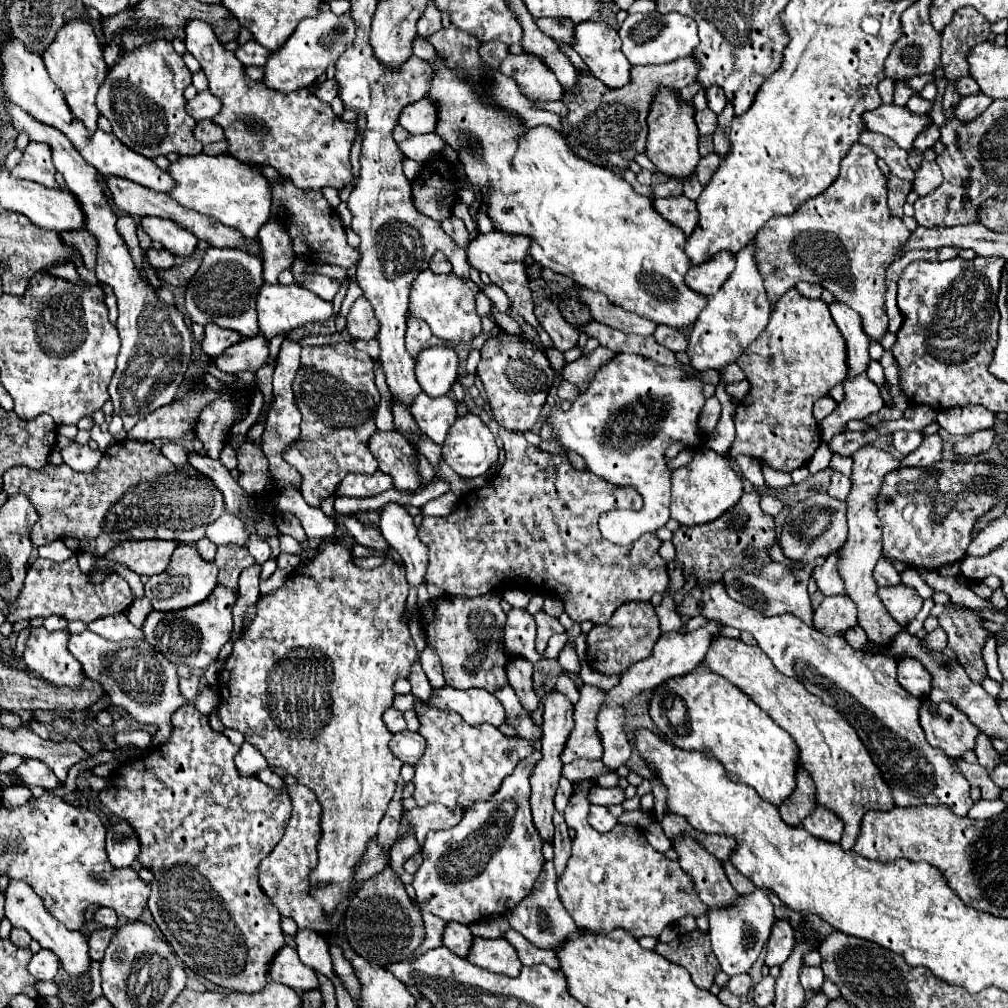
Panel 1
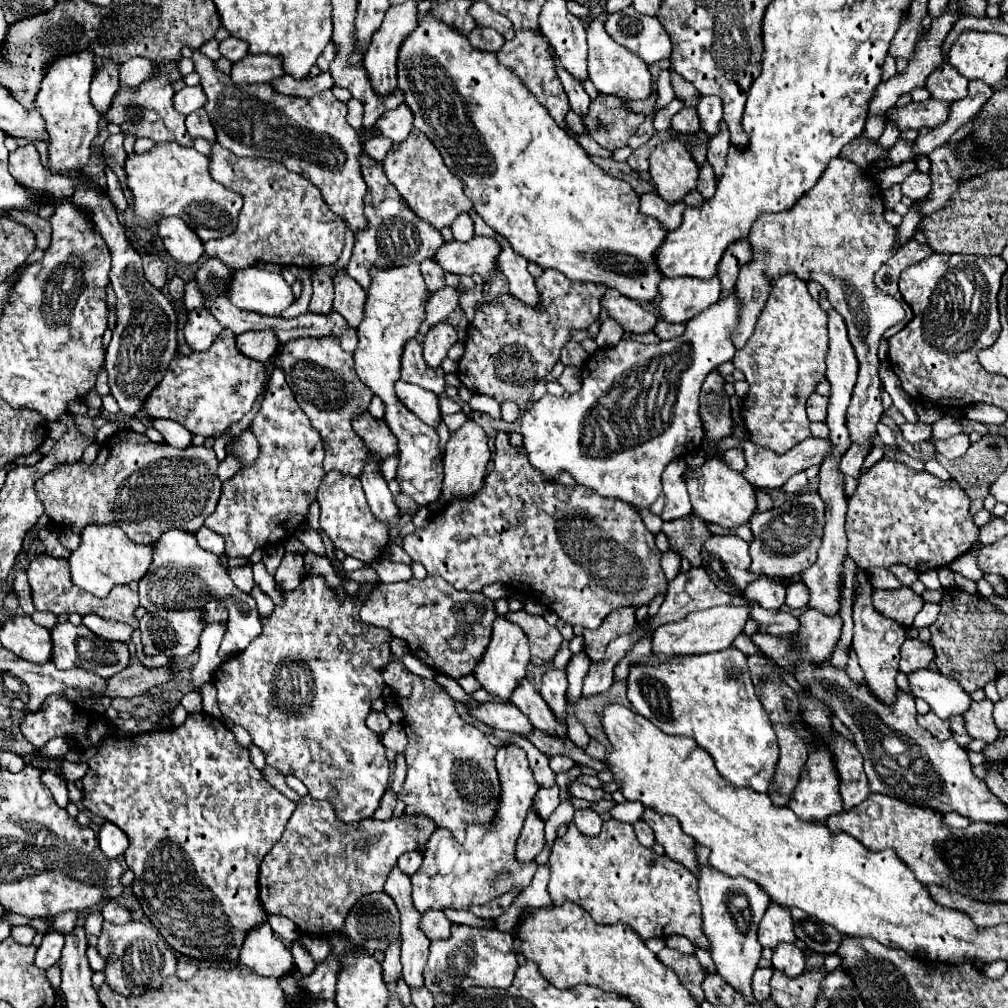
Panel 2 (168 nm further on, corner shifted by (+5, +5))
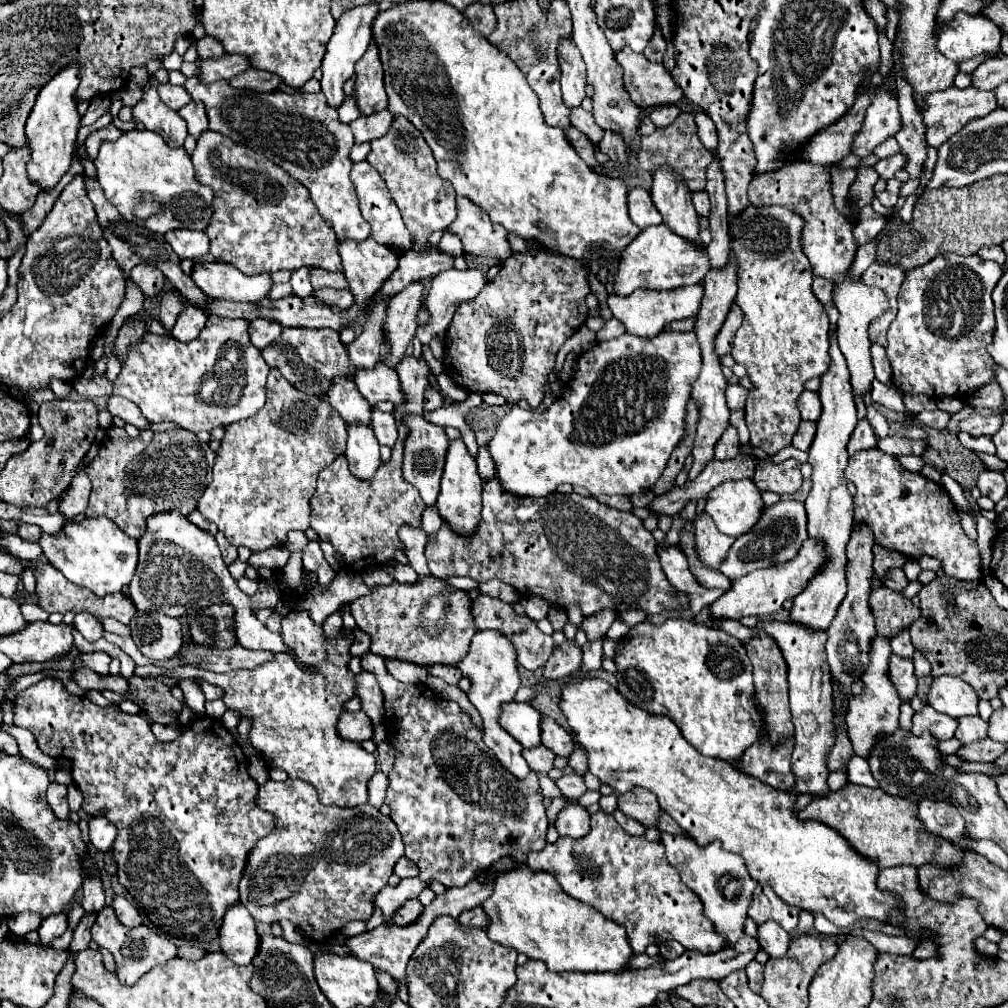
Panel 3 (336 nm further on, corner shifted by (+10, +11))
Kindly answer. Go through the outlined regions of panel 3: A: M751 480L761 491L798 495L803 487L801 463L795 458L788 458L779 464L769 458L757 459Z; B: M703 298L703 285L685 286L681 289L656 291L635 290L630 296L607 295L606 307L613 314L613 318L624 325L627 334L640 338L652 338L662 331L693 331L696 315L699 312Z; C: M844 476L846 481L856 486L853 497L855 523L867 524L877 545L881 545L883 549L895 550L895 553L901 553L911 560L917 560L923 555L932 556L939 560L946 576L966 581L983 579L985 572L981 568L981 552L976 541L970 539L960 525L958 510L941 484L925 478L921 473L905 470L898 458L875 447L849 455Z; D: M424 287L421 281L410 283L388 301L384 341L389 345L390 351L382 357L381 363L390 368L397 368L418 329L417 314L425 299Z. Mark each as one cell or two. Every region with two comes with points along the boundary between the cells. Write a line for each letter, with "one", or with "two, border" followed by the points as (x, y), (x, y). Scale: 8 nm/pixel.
A: one
B: two, border (695, 317), (683, 317), (674, 320), (666, 327), (667, 329)
C: one
D: one

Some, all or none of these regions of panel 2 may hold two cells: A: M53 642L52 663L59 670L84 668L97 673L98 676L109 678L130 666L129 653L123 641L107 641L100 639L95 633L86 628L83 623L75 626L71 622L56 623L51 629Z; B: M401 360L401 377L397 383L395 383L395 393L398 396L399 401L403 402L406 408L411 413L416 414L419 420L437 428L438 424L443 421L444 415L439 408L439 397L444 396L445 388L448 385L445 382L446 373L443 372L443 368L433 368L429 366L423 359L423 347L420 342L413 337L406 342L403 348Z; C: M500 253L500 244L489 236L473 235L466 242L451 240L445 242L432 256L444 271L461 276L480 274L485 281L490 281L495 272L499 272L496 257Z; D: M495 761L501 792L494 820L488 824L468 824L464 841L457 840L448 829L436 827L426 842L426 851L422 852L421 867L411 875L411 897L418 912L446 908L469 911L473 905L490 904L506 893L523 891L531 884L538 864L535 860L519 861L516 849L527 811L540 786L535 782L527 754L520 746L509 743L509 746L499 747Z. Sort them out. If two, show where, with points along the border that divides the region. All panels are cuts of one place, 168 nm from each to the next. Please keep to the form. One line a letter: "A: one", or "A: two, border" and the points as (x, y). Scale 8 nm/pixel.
A: one
B: two, border (399, 379), (415, 383), (424, 389), (432, 391), (438, 397)
C: one
D: one

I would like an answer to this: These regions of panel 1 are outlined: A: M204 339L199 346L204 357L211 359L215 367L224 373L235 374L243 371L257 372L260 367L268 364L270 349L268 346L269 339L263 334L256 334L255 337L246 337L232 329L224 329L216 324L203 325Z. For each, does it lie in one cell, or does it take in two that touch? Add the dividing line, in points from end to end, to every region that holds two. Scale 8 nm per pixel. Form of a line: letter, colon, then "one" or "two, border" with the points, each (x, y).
A: two, border (242, 337), (227, 348), (211, 359)

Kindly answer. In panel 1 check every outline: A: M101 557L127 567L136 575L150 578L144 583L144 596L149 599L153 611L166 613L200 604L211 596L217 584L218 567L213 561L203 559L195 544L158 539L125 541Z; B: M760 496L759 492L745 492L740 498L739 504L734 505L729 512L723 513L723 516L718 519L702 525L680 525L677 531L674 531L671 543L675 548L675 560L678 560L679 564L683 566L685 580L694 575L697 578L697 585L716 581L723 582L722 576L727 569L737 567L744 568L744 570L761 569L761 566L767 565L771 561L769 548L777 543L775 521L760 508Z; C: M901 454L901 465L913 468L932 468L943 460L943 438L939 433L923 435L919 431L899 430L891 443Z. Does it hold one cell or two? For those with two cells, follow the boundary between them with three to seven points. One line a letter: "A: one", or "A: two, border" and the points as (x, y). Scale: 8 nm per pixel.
A: two, border (179, 543), (172, 550), (167, 566), (161, 572), (152, 574), (149, 577)
B: one
C: two, border (923, 435), (920, 444), (901, 457)

